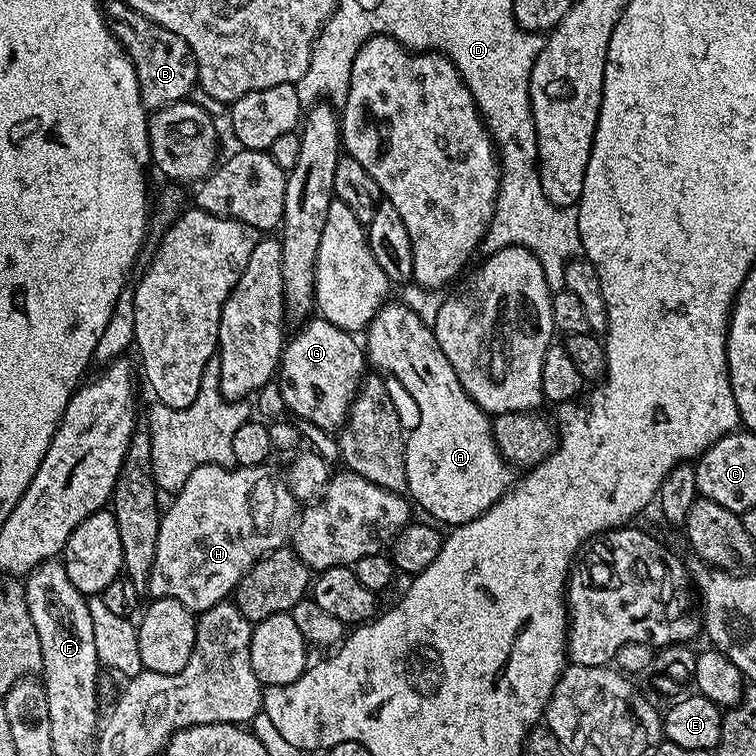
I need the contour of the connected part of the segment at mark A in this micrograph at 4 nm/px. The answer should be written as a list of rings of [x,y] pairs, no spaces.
[[[387,302],[382,305],[376,317],[369,322],[366,336],[367,363],[371,367],[373,364],[377,373],[387,374],[389,377],[392,375],[404,387],[405,394],[412,399],[412,404],[420,415],[404,442],[407,495],[417,509],[420,507],[422,511],[429,512],[433,516],[429,517],[441,525],[455,526],[478,518],[486,510],[490,510],[490,506],[494,506],[494,502],[498,502],[498,498],[502,498],[514,483],[513,469],[502,458],[494,442],[489,413],[483,412],[478,402],[474,402],[470,394],[466,394],[462,382],[458,382],[458,374],[454,374],[450,358],[446,358],[446,354],[442,354],[442,346],[438,346],[435,331],[404,303]]]

